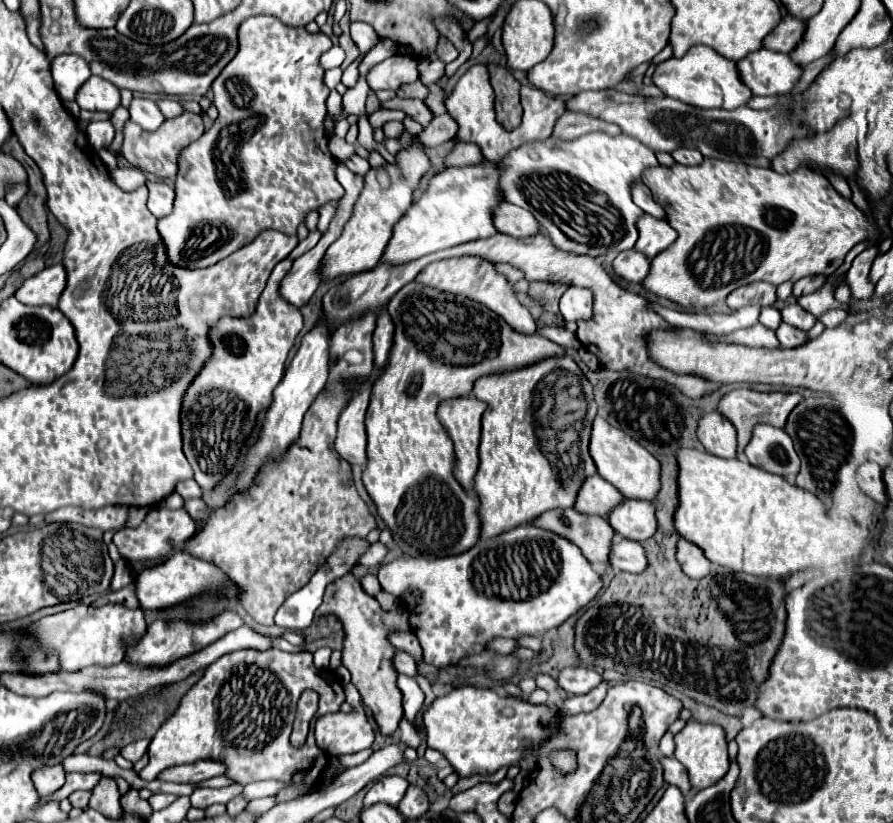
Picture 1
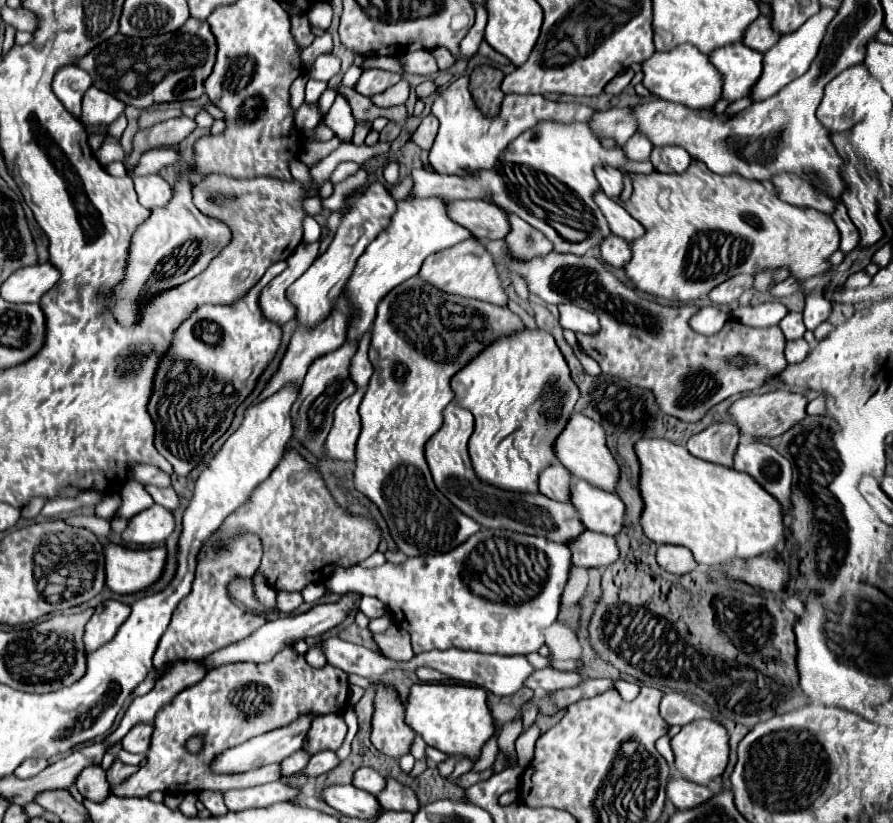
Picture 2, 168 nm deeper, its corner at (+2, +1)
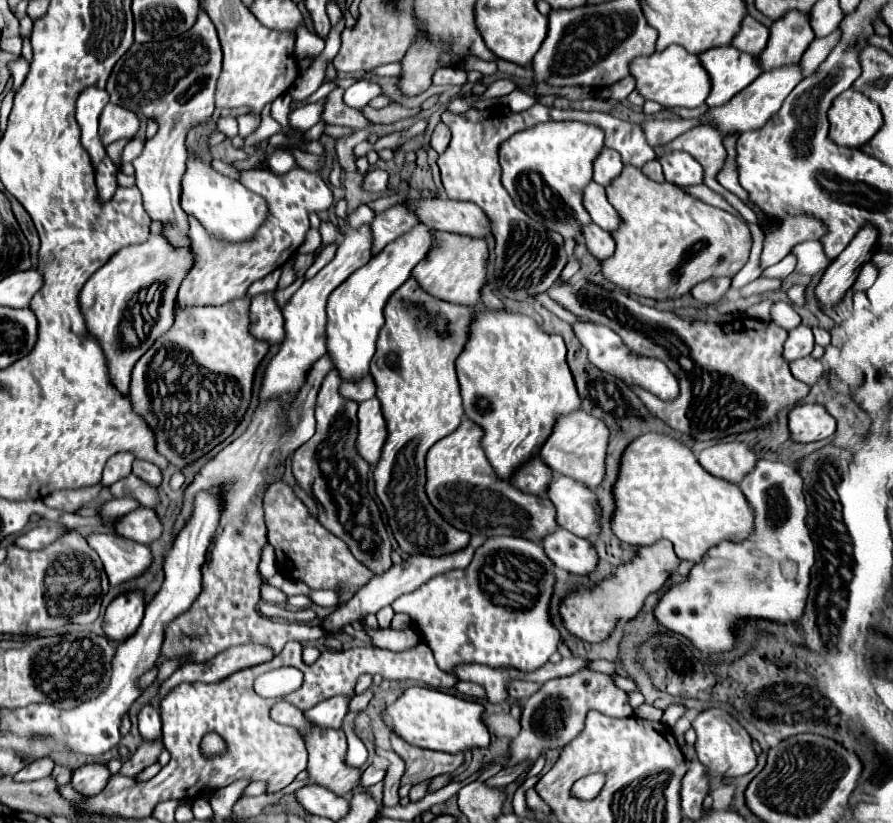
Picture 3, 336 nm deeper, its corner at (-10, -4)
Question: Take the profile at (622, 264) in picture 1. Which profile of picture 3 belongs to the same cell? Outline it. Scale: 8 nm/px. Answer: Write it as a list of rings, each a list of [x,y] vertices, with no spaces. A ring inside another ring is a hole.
[[[586,225],[582,227],[582,233],[584,233],[584,239],[586,239],[586,245],[588,245],[588,251],[598,257],[600,261],[610,257],[610,253],[614,253],[614,239],[610,237],[608,231],[600,229],[598,225]]]

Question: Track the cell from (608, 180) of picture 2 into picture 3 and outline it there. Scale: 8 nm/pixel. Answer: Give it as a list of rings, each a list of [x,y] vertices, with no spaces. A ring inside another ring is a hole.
[[[604,147],[602,153],[594,161],[594,181],[602,187],[608,187],[620,175],[622,167],[624,165],[622,165],[618,153]]]

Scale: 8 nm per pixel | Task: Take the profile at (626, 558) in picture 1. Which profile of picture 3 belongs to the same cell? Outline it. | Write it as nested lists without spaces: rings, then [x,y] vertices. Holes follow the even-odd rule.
[[[558,529],[556,533],[548,535],[542,545],[556,567],[576,575],[588,575],[600,563],[600,557],[592,541],[582,539],[566,529]]]

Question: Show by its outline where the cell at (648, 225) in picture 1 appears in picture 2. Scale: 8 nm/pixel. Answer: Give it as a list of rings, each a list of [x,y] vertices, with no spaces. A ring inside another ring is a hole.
[[[596,192],[594,202],[602,210],[612,234],[624,238],[626,242],[642,236],[644,228],[640,228],[640,224],[636,220],[632,220],[632,216],[626,210],[622,210],[612,198],[608,198],[604,192]]]

